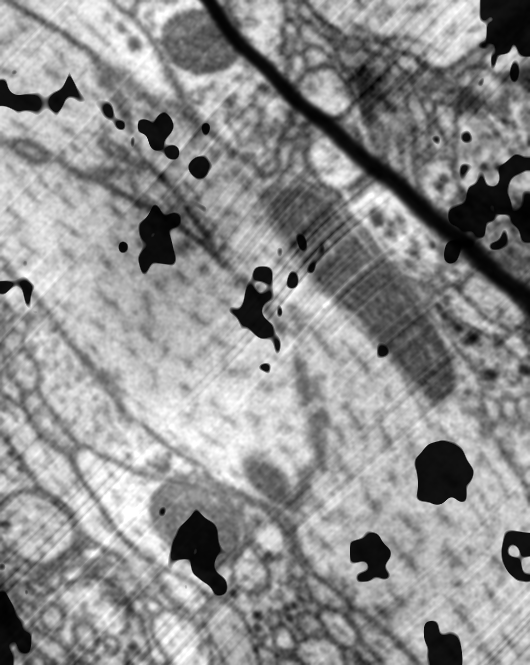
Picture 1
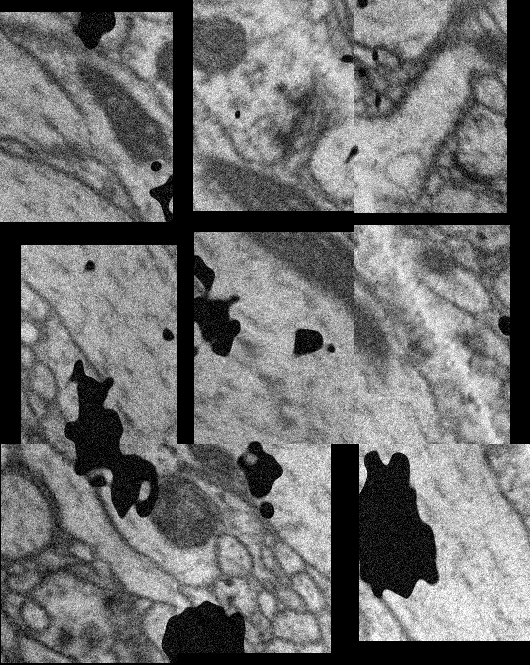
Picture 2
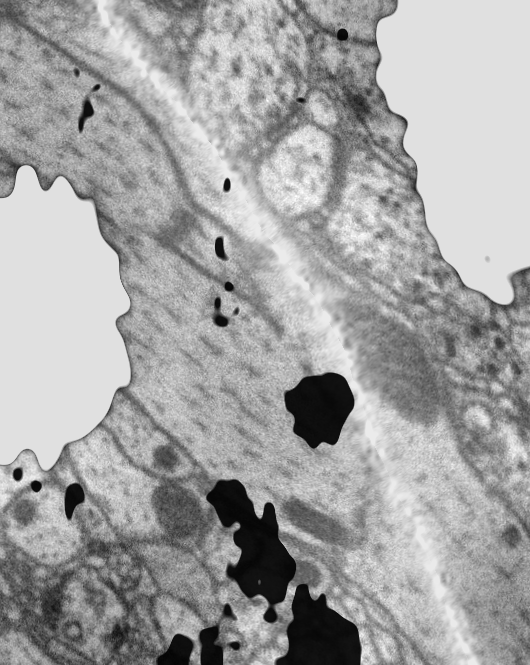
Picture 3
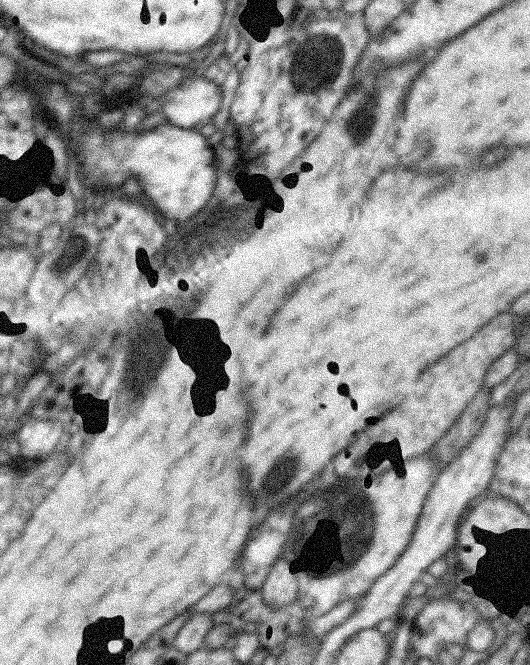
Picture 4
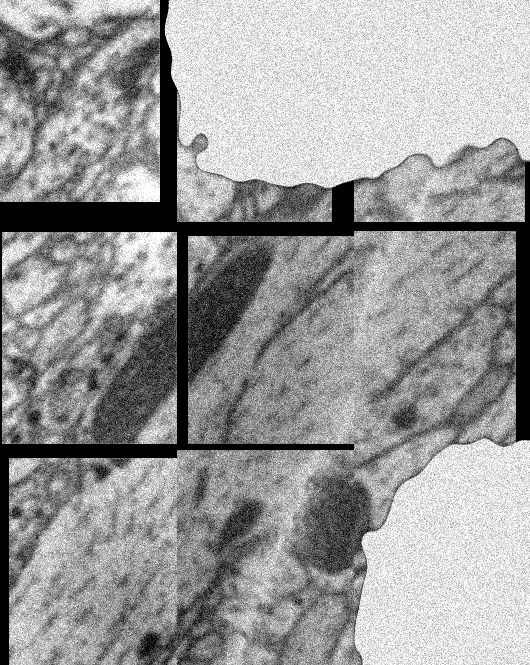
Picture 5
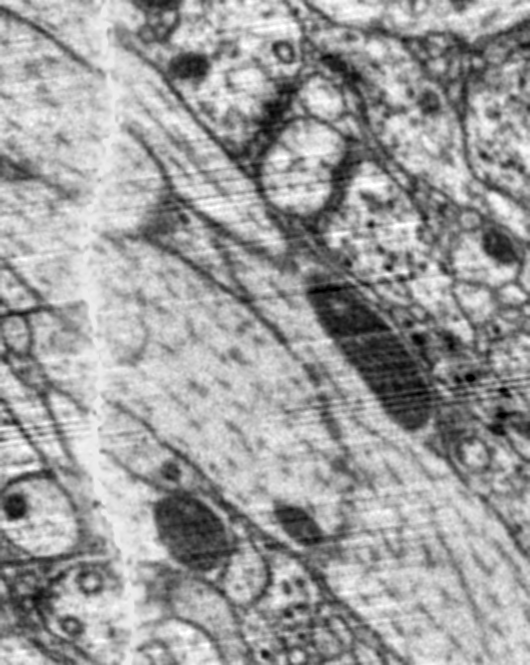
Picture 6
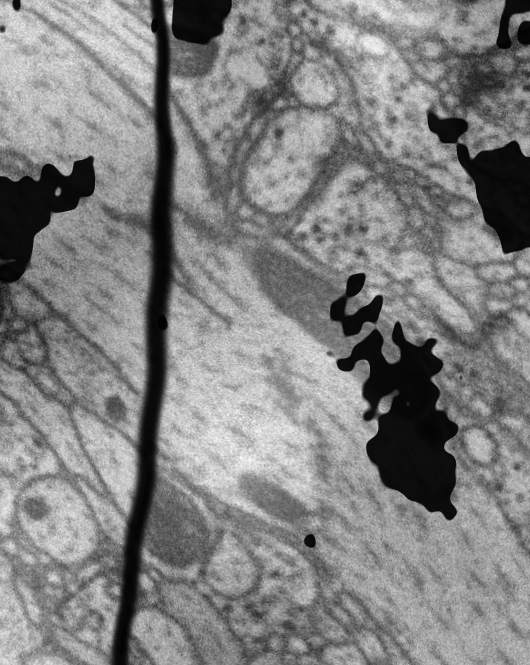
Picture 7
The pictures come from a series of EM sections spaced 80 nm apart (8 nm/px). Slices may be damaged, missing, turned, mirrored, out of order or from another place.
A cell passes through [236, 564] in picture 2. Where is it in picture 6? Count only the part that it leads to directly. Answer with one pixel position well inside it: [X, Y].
[245, 579]

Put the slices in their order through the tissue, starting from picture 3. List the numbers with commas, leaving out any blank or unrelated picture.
3, 6, 7, 5, 1, 4, 2

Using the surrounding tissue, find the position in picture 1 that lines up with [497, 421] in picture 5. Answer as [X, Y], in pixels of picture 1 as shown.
[29, 437]

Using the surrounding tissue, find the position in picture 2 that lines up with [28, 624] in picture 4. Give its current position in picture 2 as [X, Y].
[474, 572]

